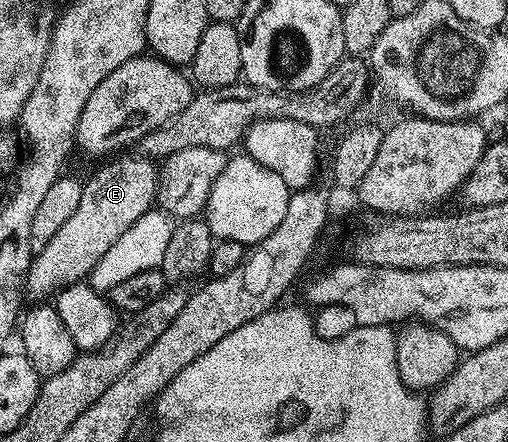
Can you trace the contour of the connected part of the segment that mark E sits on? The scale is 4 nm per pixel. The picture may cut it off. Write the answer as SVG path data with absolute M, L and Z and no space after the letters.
M117 156L90 176L89 182L83 185L83 200L79 200L79 208L55 232L51 244L43 248L43 252L34 254L29 263L29 273L25 275L24 289L34 294L34 299L45 300L56 295L62 286L71 286L74 282L88 279L89 273L103 260L107 248L135 224L147 211L154 209L159 189L159 170L150 159L144 156Z

